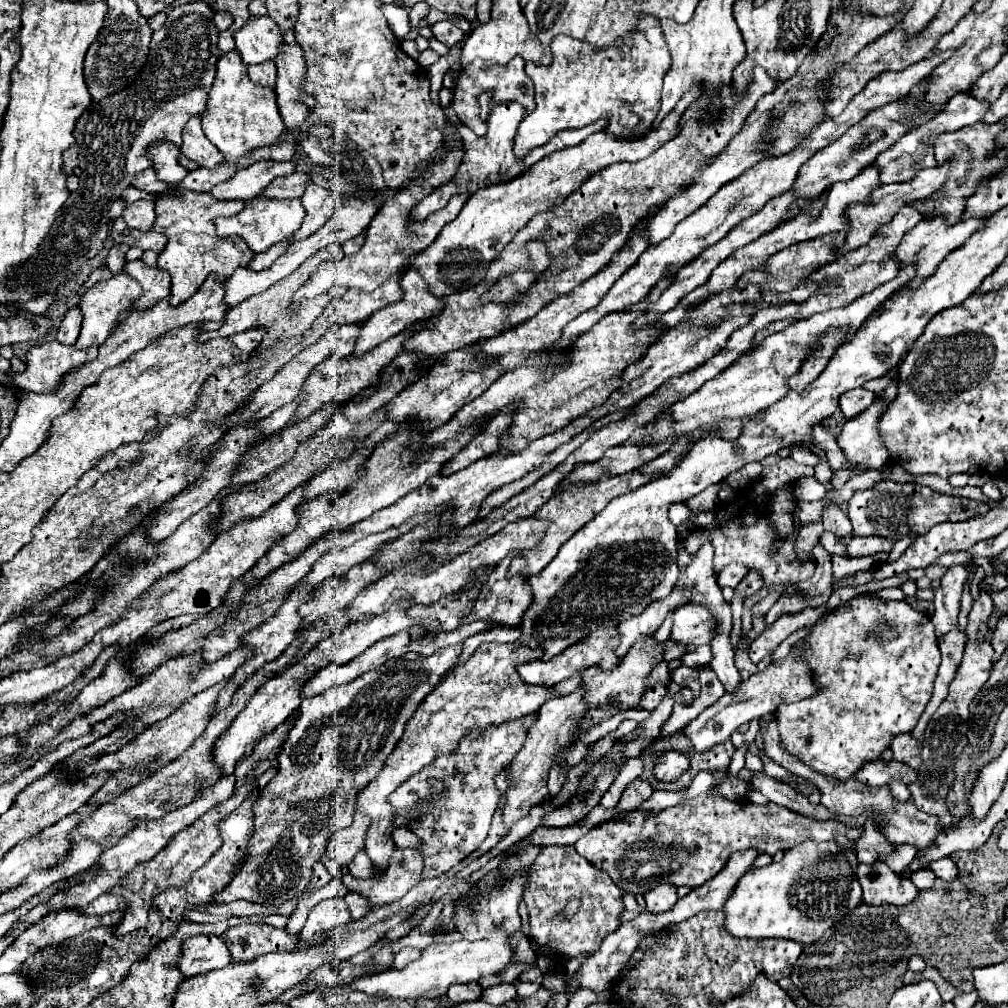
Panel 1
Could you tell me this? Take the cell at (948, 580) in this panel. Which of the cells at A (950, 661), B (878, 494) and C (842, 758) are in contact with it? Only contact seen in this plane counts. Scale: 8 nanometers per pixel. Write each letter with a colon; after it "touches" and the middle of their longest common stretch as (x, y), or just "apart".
A: touches (947, 632)
B: apart
C: touches (934, 628)

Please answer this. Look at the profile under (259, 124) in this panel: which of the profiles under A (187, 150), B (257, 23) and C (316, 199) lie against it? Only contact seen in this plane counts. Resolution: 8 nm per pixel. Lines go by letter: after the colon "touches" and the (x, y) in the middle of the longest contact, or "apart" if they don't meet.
A: touches (210, 140)
B: touches (240, 57)
C: apart

